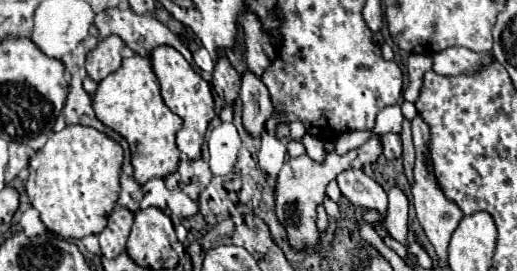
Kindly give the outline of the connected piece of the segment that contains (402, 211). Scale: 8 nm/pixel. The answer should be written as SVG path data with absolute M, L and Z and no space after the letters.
M393 187L389 191L389 207L385 211L385 227L387 231L407 247L407 211L409 203L401 189Z

